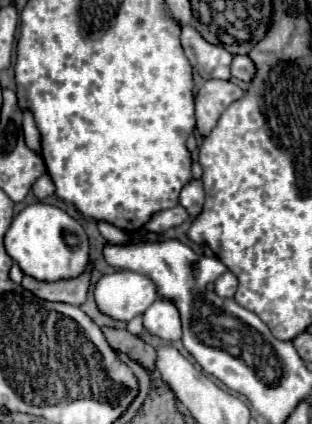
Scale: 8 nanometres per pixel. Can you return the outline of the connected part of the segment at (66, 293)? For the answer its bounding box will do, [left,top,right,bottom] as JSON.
[22,267,90,305]

